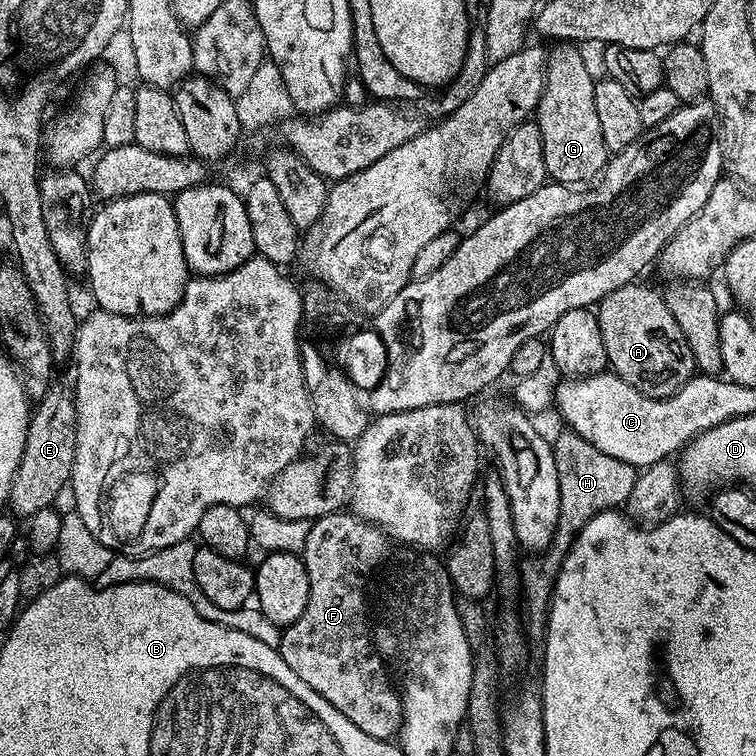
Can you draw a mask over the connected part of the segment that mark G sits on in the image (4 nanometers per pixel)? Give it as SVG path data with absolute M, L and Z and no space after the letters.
M556 46L553 48L556 49L551 49L551 51L548 52L548 73L544 79L542 98L536 107L534 119L538 127L540 127L542 130L542 154L546 158L546 170L548 171L549 177L551 177L551 179L558 184L566 184L569 186L584 186L589 182L595 181L597 177L603 173L604 169L607 168L608 161L610 159L610 153L608 147L606 146L606 142L602 142L602 125L598 123L598 114L594 110L594 86L596 85L596 80L594 79L594 75L592 76L591 70L588 69L588 64L586 61L584 61L583 54L580 53L578 49L576 49L579 47Z

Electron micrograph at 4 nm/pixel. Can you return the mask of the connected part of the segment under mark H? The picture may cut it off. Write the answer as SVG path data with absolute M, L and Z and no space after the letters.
M564 430L557 440L551 441L554 462L558 466L558 486L560 487L560 513L558 526L554 530L552 545L539 555L529 555L529 560L519 565L518 580L522 585L522 594L528 599L528 612L536 624L543 625L552 599L552 588L556 585L562 562L570 546L578 538L582 526L603 512L610 512L627 505L630 490L638 475L638 468L626 462L604 454L598 447L592 446L586 438L571 430Z

